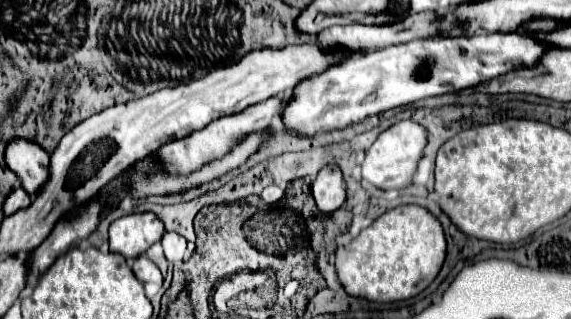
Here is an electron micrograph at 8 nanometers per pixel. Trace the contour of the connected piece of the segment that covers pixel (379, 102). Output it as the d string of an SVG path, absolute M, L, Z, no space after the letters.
M492 33L492 35L460 35L460 37L430 37L430 39L416 39L404 45L386 47L380 51L370 51L368 55L358 55L344 59L340 65L330 67L322 75L314 75L312 79L302 81L292 91L292 101L286 105L282 123L286 129L296 129L304 135L316 135L324 131L334 131L348 127L352 123L358 123L370 115L378 115L382 111L414 103L424 97L444 95L444 93L456 93L468 87L474 87L476 83L484 83L492 77L504 75L514 69L532 67L540 61L542 53L548 47L528 35L518 33Z

